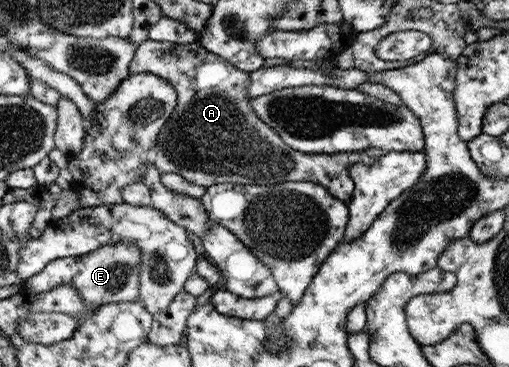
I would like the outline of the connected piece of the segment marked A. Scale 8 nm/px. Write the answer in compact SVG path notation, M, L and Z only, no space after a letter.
M145 40L136 49L135 59L131 63L131 74L151 73L171 82L178 94L178 104L169 121L164 125L156 147L152 152L152 161L161 173L178 173L186 181L205 187L218 183L247 185L273 185L283 181L309 181L325 186L341 201L348 201L355 192L356 183L353 182L348 167L351 164L362 163L373 165L374 157L365 152L339 153L301 153L285 142L280 134L267 125L252 108L252 98L248 94L248 81L251 73L239 71L225 58L219 57L212 51L205 49L199 41L188 44L177 42L160 42Z

